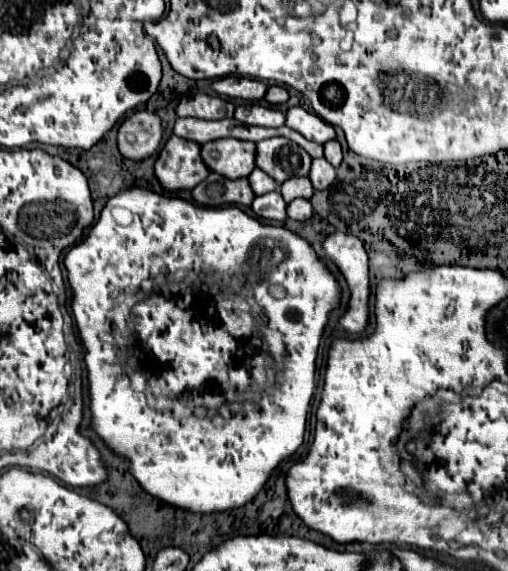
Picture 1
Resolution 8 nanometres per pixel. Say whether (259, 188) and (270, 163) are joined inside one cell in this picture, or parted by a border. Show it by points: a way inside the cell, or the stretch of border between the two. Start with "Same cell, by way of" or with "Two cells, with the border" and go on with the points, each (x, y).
Two cells, with the border (256, 168), (262, 169), (262, 172), (268, 173), (271, 177), (273, 177), (275, 181), (277, 181), (277, 183), (280, 186)

